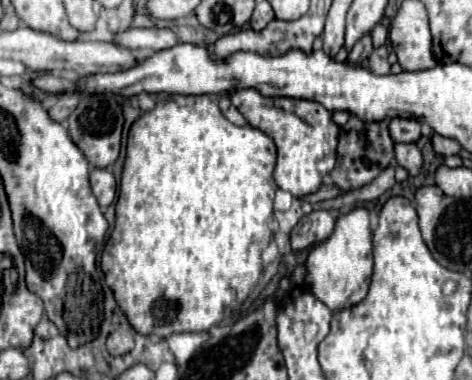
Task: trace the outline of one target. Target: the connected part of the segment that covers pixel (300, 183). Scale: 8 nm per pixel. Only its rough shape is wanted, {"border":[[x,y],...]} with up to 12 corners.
{"border":[[230,99],[274,141],[276,185],[316,193],[338,159],[340,127],[316,101]]}

